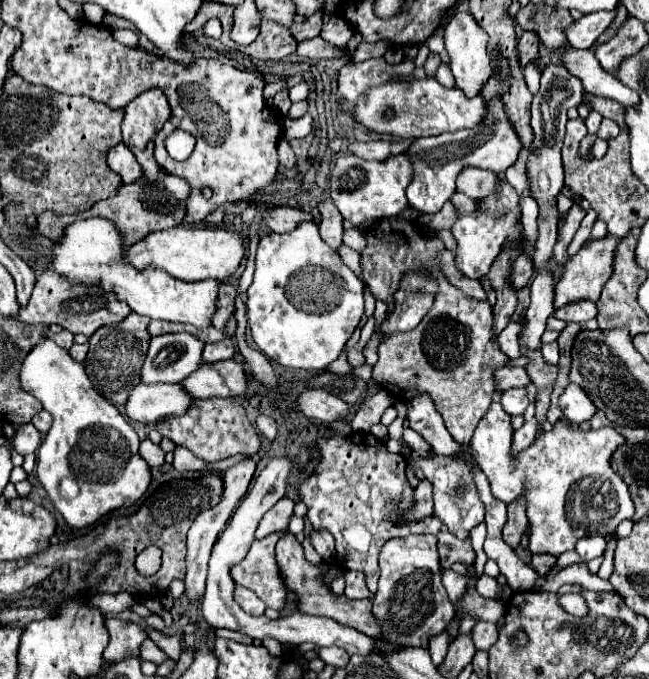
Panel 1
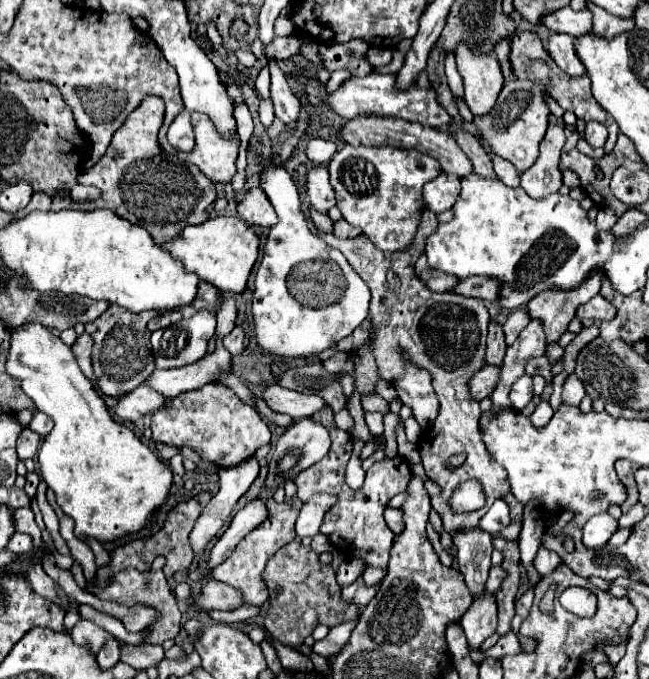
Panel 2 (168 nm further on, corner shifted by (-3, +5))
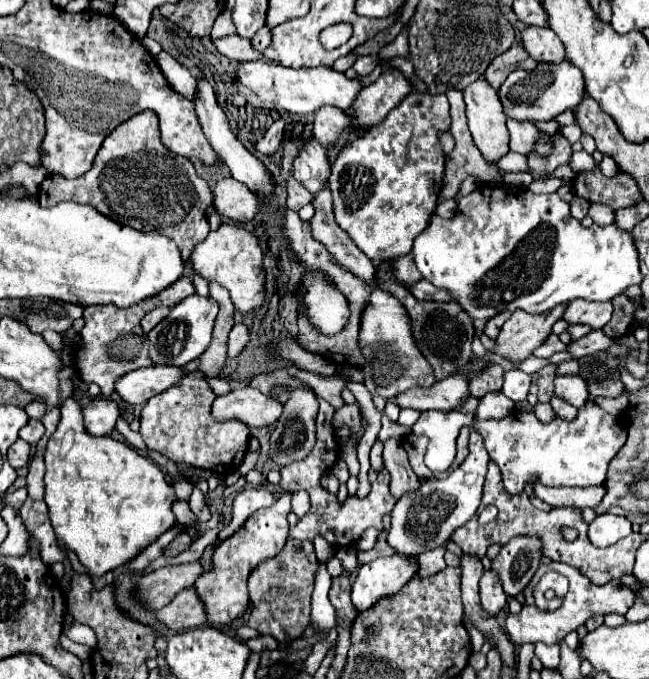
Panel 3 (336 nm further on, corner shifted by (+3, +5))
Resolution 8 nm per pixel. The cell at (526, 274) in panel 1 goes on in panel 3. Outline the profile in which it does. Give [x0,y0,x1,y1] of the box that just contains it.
[408,279,454,301]

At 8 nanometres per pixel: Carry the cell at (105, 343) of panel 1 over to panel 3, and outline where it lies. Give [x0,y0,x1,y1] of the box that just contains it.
[74,275,196,397]

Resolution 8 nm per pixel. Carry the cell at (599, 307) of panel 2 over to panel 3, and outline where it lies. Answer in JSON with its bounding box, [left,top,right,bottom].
[562,299,612,329]

